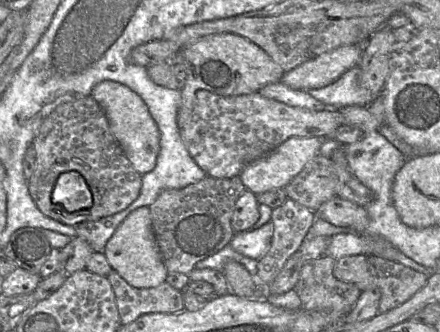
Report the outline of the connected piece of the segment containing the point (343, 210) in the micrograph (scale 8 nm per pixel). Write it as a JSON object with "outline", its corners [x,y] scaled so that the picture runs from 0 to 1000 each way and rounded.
{"outline":[[[770,590],[734,611],[718,639],[720,654],[761,681],[786,684],[825,708],[839,672],[832,623],[777,599]]]}

